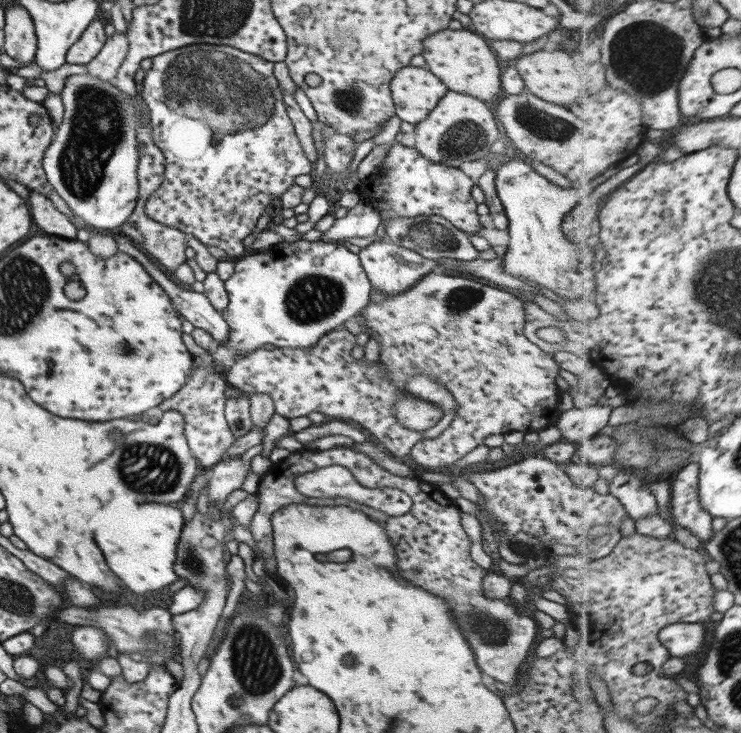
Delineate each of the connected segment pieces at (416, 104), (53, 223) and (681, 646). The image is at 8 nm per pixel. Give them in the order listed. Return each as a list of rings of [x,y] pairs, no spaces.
[[[411,65],[399,68],[389,80],[395,116],[415,124],[423,120],[447,92],[446,86],[429,70]]]
[[[28,189],[28,193],[26,202],[30,216],[42,234],[57,235],[69,240],[75,239],[75,226],[51,204],[48,198],[35,189]]]
[[[677,623],[663,628],[661,636],[672,656],[699,654],[707,642],[707,630],[702,623]]]

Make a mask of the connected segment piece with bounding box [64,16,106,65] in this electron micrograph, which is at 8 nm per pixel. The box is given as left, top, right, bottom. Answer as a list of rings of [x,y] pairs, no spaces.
[[[96,16],[83,30],[81,36],[69,46],[65,54],[65,62],[85,65],[91,62],[106,41],[103,27],[100,18]]]

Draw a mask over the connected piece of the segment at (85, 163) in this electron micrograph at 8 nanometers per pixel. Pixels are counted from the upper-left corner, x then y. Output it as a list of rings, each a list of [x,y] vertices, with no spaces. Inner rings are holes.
[[[87,73],[67,76],[59,96],[61,103],[63,103],[61,123],[57,127],[57,130],[54,131],[51,142],[49,142],[49,146],[45,148],[43,158],[41,158],[41,167],[43,167],[45,179],[47,179],[47,183],[55,189],[57,195],[65,201],[67,208],[69,208],[79,220],[83,220],[87,226],[91,226],[92,228],[101,229],[105,233],[112,233],[116,231],[119,226],[121,226],[121,223],[131,214],[133,205],[135,205],[135,201],[137,200],[137,150],[135,150],[137,140],[135,140],[135,127],[137,127],[137,123],[139,123],[137,122],[137,119],[139,119],[137,113],[141,113],[139,112],[139,106],[141,106],[140,99],[135,100],[136,96],[129,98],[127,94],[123,94],[121,90],[117,90],[117,88],[115,88],[115,78],[111,78],[111,80],[105,82],[99,80],[99,78],[95,78],[95,76],[89,76]]]

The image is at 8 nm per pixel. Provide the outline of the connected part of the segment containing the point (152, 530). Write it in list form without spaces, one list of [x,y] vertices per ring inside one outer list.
[[[103,504],[101,510],[105,512],[103,516],[107,516],[109,530],[97,536],[95,542],[99,542],[107,566],[113,570],[113,574],[117,574],[123,580],[123,584],[131,592],[153,594],[177,580],[171,568],[175,560],[177,540],[183,528],[183,518],[177,508],[171,508],[171,505],[163,506],[163,504],[137,504],[131,510],[111,512],[107,510],[107,504]]]

